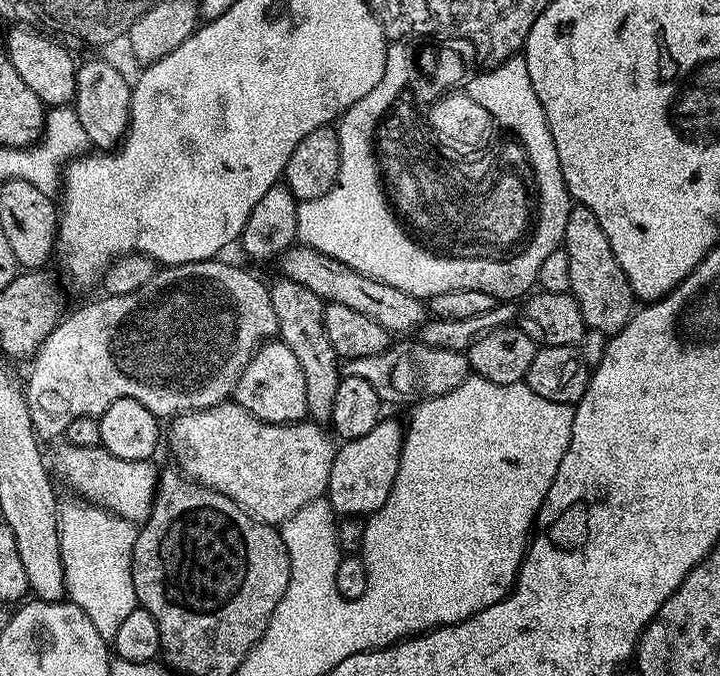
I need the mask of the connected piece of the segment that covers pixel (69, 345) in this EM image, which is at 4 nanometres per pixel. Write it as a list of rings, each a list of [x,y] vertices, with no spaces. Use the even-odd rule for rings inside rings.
[[[213,258],[202,262],[186,262],[185,264],[169,264],[161,267],[146,282],[146,286],[138,286],[130,294],[121,296],[101,295],[101,300],[92,300],[81,308],[76,308],[64,321],[62,319],[55,325],[53,331],[40,344],[34,356],[31,357],[32,369],[26,372],[24,393],[26,402],[30,406],[30,418],[36,427],[36,435],[64,436],[66,426],[74,422],[79,416],[99,416],[104,413],[110,402],[118,402],[118,398],[134,398],[134,402],[142,402],[146,410],[153,412],[158,418],[171,418],[181,412],[191,412],[194,408],[209,408],[215,404],[223,404],[236,391],[236,383],[242,370],[250,362],[261,344],[273,339],[278,333],[278,318],[274,318],[274,306],[270,302],[270,288],[263,284],[252,272],[239,268],[236,264],[227,264],[224,258]]]

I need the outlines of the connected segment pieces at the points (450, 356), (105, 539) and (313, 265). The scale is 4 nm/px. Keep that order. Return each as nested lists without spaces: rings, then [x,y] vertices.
[[[400,338],[382,350],[382,354],[344,360],[342,372],[344,376],[363,378],[369,386],[374,386],[374,394],[378,394],[385,405],[408,404],[407,406],[422,400],[434,400],[463,384],[470,375],[468,358],[464,352],[423,344],[419,338]]]
[[[79,498],[59,505],[56,513],[58,542],[62,550],[64,591],[67,599],[76,604],[94,622],[94,630],[111,642],[118,634],[122,621],[130,610],[138,607],[132,559],[136,545],[137,525],[107,508],[97,508]]]
[[[307,246],[287,248],[279,254],[279,262],[281,270],[284,271],[281,272],[283,279],[302,282],[306,290],[314,290],[314,294],[318,294],[320,299],[327,303],[350,306],[350,310],[358,310],[358,314],[374,318],[378,326],[386,326],[386,330],[390,333],[415,333],[426,319],[426,304],[421,297],[406,290],[398,290],[398,286],[386,286],[386,282],[378,282],[366,274],[358,274],[358,270],[348,268],[342,262],[313,248]]]

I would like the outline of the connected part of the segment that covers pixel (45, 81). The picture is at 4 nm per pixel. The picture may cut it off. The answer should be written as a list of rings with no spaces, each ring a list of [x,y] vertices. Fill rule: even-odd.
[[[17,23],[8,32],[2,44],[3,51],[7,52],[14,70],[18,70],[18,78],[38,94],[38,98],[45,106],[68,106],[73,103],[76,95],[76,69],[78,67],[77,57],[72,57],[62,45],[56,40],[51,40],[44,32],[39,32],[39,27]]]

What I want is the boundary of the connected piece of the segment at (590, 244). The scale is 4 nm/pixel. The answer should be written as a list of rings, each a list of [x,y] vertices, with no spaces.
[[[573,206],[566,218],[564,243],[566,258],[570,258],[570,294],[578,302],[585,325],[596,332],[615,334],[626,326],[634,311],[632,287],[598,226],[598,218],[589,208]]]

